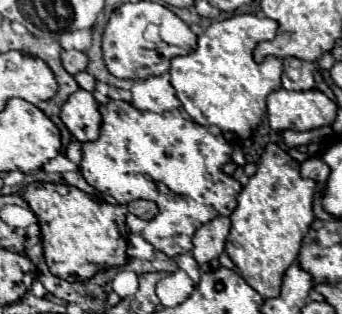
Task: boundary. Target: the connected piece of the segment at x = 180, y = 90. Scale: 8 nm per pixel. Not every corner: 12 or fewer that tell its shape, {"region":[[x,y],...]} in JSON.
{"region":[[266,16],[212,22],[170,82],[194,122],[240,140],[282,86],[282,60],[256,64]]}

